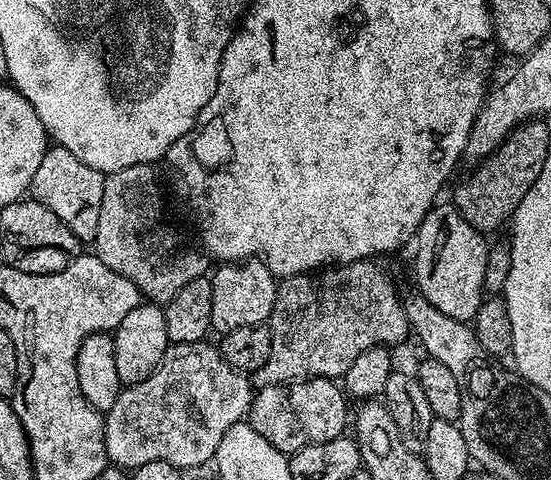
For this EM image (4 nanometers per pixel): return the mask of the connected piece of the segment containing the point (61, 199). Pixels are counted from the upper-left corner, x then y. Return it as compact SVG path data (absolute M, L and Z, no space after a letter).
M58 146L48 147L41 158L41 166L37 166L37 174L33 174L30 195L44 204L80 242L94 241L97 234L97 221L101 219L101 194L103 193L104 173L93 170L93 166L85 166L69 150Z

